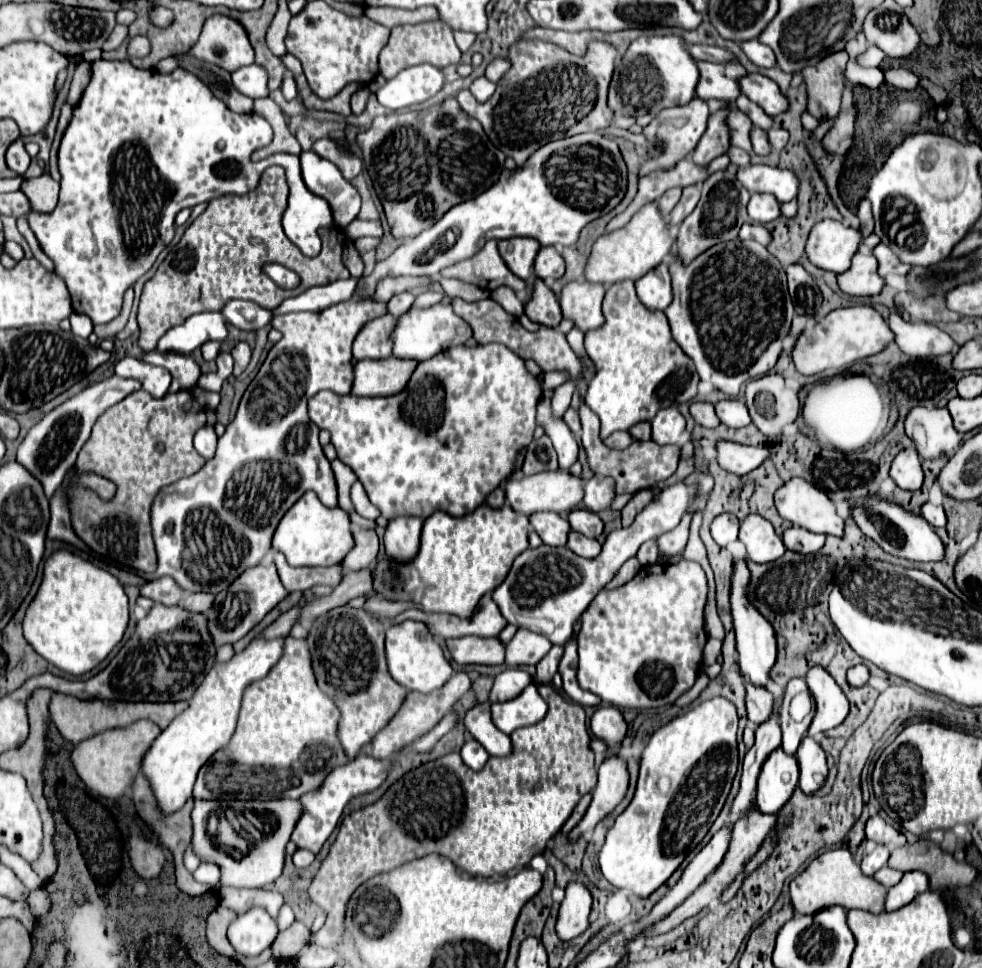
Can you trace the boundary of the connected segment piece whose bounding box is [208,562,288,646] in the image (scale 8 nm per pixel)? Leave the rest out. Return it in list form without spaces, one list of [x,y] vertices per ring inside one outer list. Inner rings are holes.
[[[274,562],[246,568],[224,592],[216,596],[208,612],[208,630],[210,630],[210,636],[216,640],[216,646],[222,646],[226,642],[234,644],[236,640],[240,640],[286,596],[288,596],[288,590],[282,586]]]

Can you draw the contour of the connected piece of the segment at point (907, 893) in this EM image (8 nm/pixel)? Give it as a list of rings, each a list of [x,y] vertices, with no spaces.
[[[906,872],[902,880],[888,890],[886,896],[886,910],[898,910],[904,904],[910,904],[918,894],[928,890],[928,876],[924,872]]]

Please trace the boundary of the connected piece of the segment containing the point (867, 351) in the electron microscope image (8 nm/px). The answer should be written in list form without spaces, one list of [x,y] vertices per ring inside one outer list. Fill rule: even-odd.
[[[850,306],[832,310],[812,330],[800,334],[794,346],[794,364],[798,372],[810,376],[828,368],[848,368],[854,362],[882,352],[894,340],[894,332],[872,306]]]

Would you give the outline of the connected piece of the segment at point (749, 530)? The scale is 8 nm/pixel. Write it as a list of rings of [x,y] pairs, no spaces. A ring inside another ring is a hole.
[[[748,514],[744,520],[740,520],[740,540],[746,546],[752,562],[772,562],[786,552],[782,538],[760,514]]]

